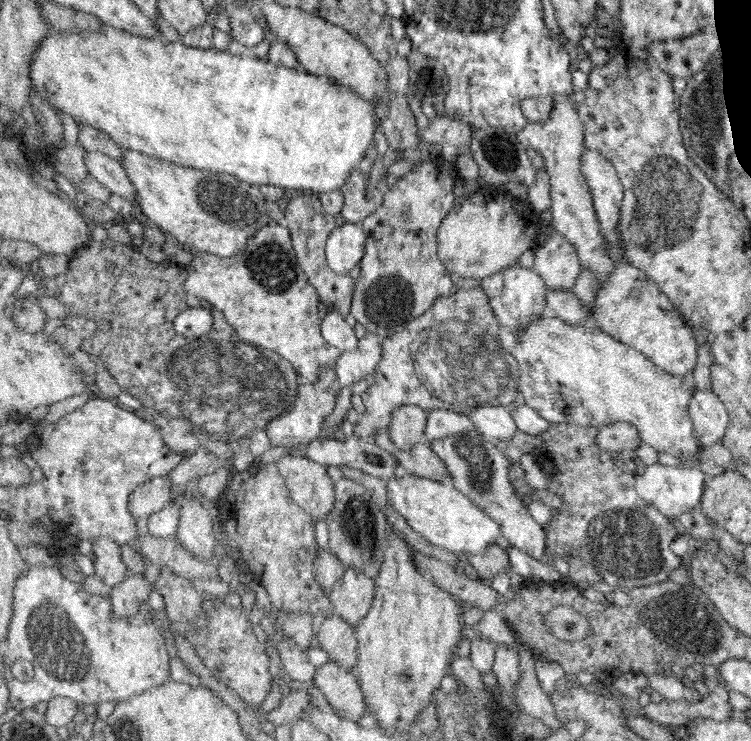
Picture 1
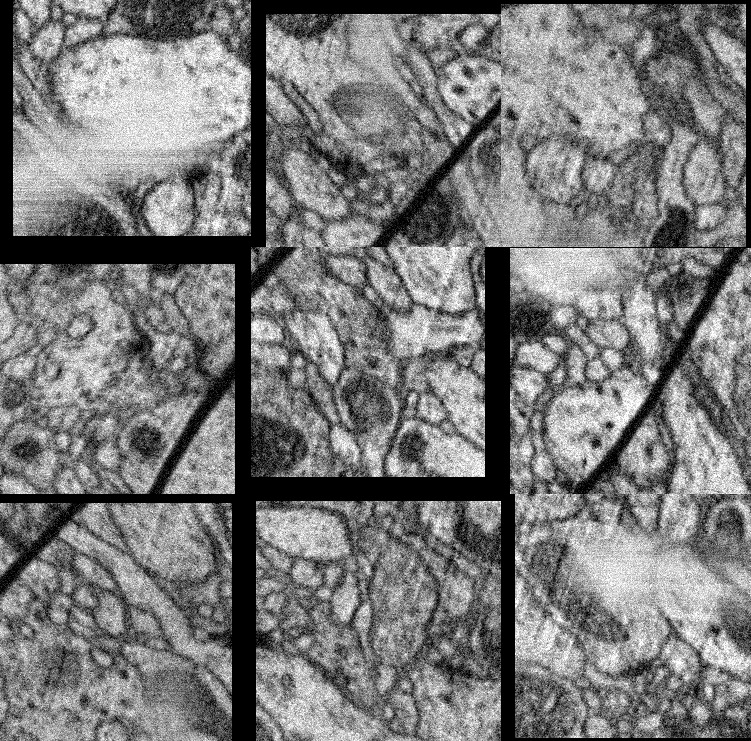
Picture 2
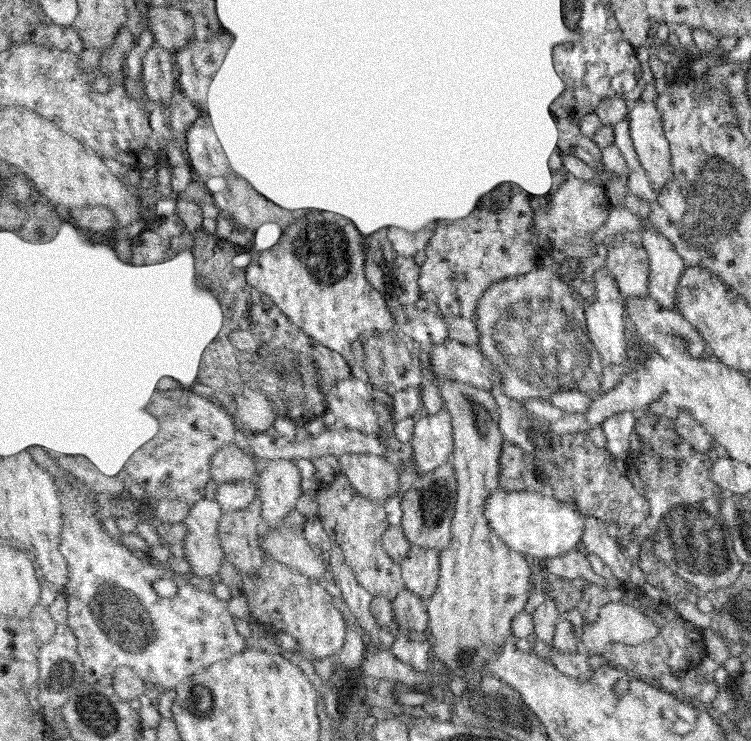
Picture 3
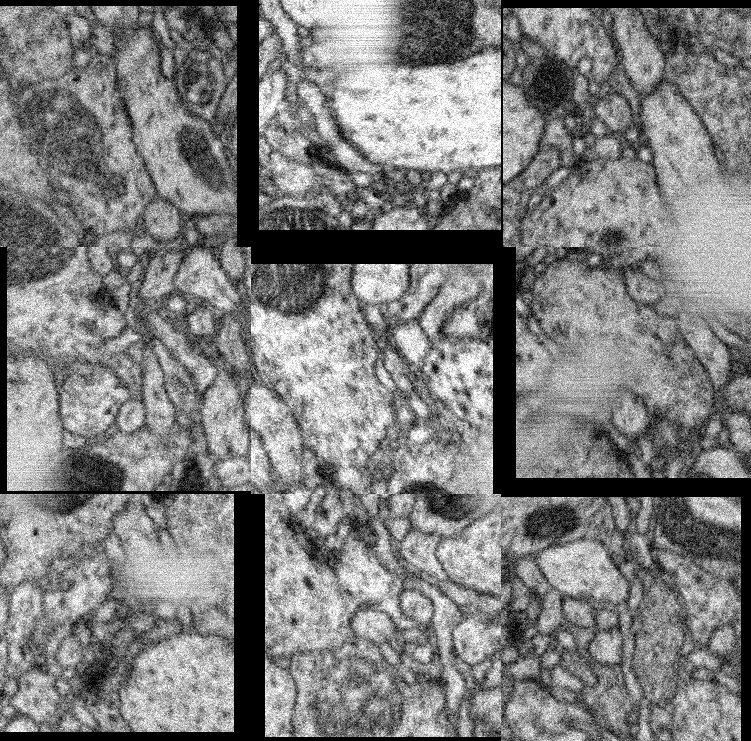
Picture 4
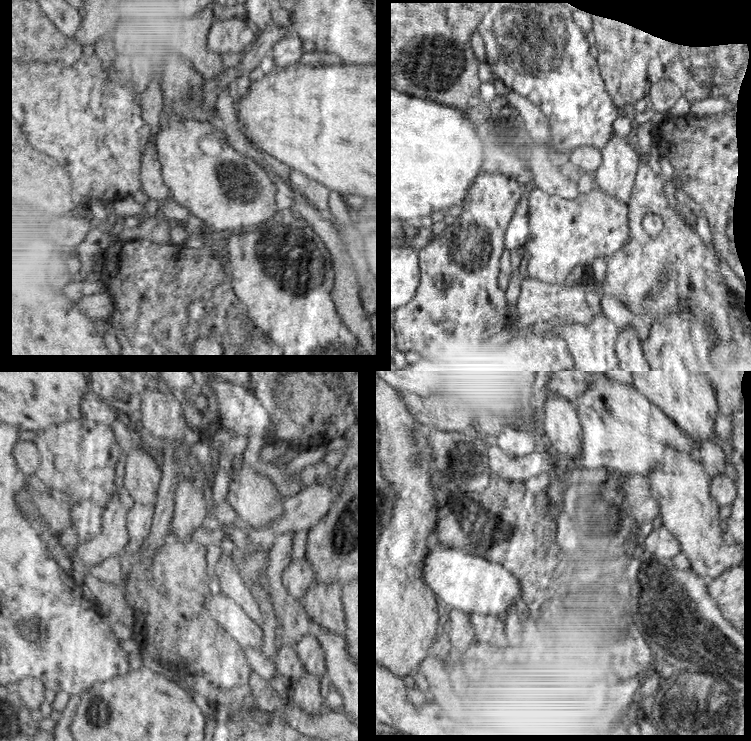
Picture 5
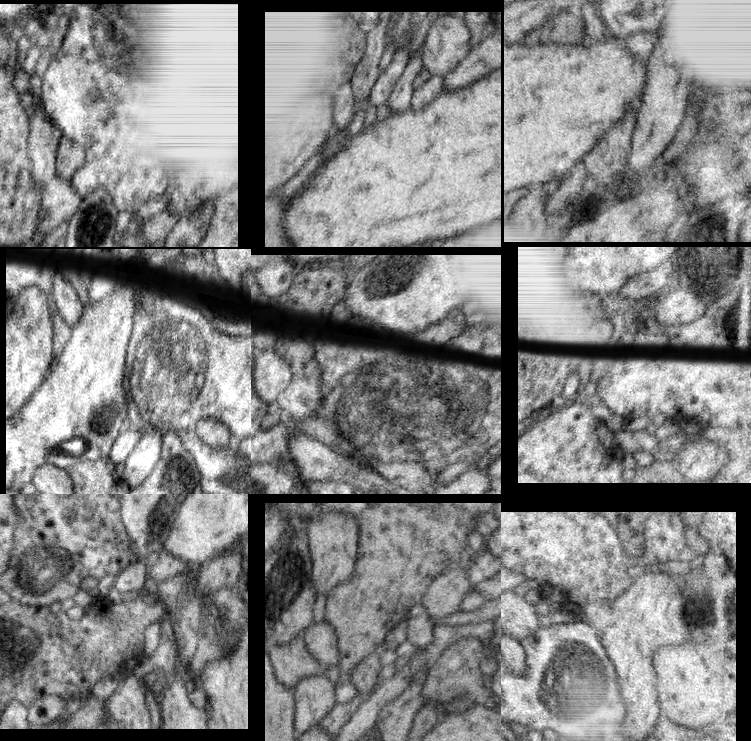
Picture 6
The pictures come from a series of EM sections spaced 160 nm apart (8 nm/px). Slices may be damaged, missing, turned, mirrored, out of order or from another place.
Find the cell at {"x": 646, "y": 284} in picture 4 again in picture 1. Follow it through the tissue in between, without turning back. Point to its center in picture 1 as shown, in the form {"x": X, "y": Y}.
{"x": 557, "y": 259}

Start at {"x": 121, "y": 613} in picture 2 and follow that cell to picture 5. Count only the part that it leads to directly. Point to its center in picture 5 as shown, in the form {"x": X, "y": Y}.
{"x": 308, "y": 691}

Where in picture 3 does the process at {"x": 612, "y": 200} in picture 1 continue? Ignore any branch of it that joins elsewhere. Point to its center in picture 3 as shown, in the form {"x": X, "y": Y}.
{"x": 651, "y": 142}

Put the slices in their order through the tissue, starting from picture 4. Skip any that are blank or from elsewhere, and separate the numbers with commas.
4, 2, 5, 3, 1, 6

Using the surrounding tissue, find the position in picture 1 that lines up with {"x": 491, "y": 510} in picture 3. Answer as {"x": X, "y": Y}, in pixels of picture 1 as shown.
{"x": 416, "y": 509}

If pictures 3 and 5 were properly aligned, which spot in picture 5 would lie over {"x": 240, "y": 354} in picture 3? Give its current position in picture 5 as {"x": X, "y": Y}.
{"x": 159, "y": 380}

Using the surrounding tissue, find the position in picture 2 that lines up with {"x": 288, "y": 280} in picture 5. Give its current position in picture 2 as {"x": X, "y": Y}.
{"x": 297, "y": 18}

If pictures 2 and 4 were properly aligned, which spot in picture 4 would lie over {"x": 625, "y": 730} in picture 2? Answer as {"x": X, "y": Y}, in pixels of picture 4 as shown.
{"x": 128, "y": 266}

